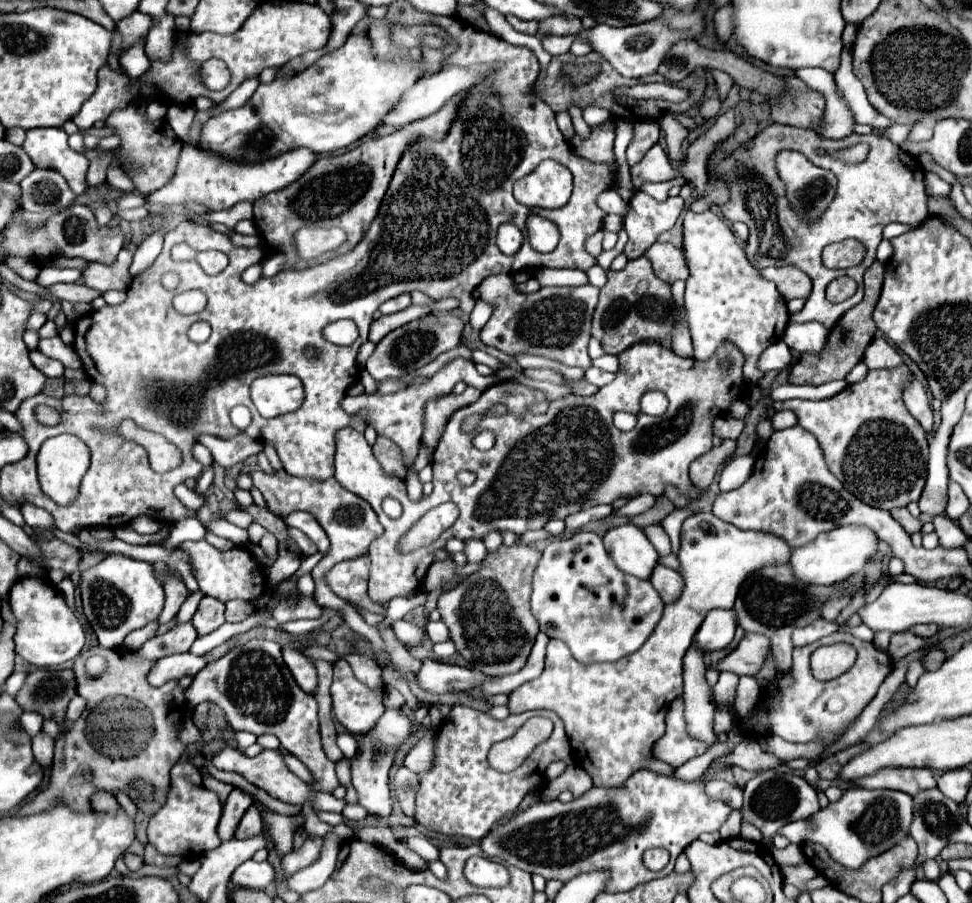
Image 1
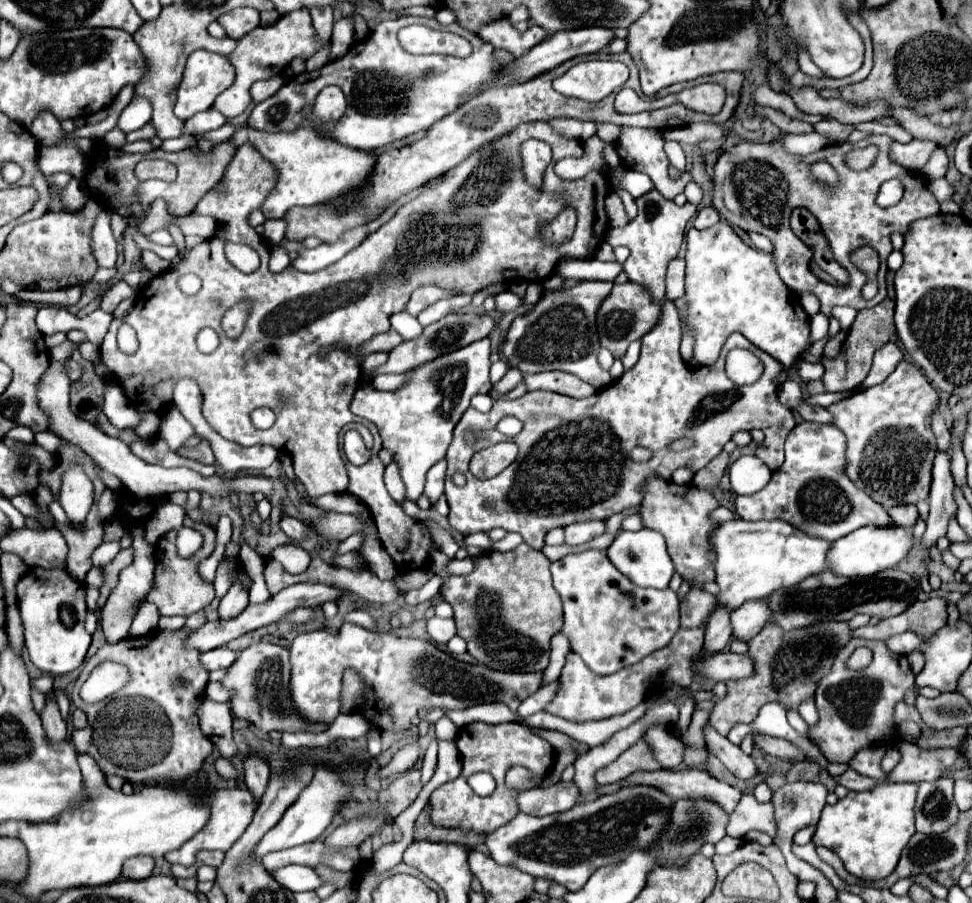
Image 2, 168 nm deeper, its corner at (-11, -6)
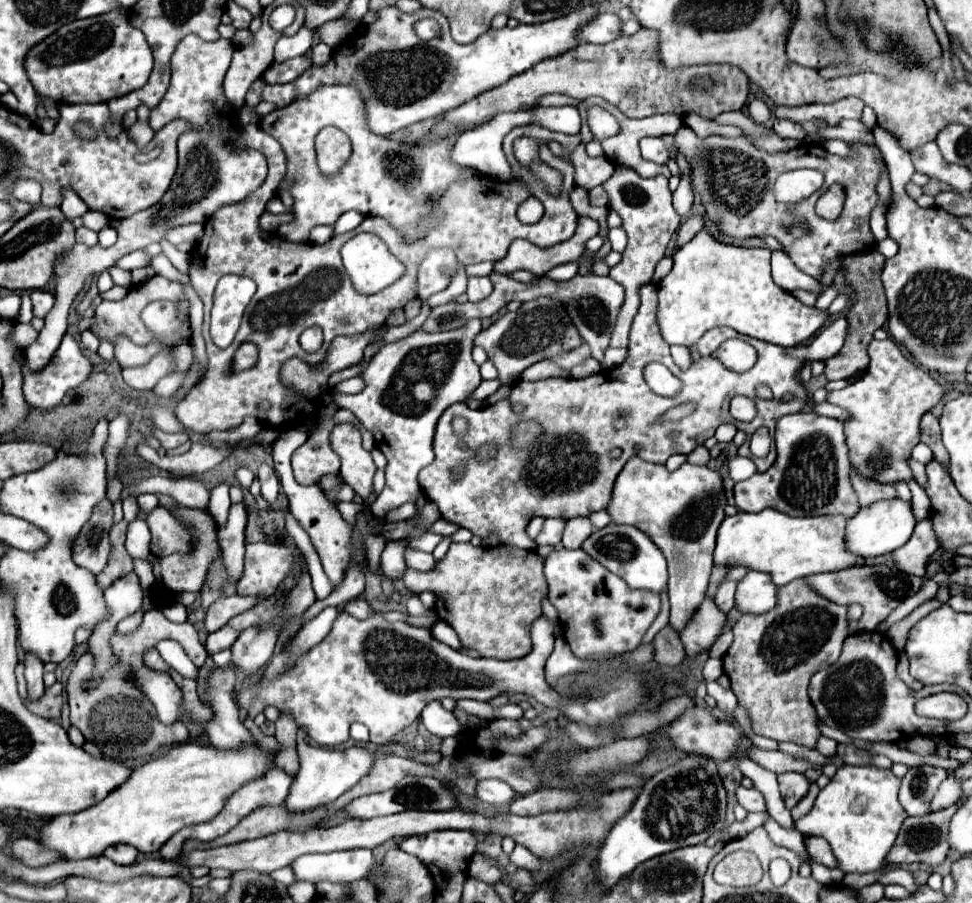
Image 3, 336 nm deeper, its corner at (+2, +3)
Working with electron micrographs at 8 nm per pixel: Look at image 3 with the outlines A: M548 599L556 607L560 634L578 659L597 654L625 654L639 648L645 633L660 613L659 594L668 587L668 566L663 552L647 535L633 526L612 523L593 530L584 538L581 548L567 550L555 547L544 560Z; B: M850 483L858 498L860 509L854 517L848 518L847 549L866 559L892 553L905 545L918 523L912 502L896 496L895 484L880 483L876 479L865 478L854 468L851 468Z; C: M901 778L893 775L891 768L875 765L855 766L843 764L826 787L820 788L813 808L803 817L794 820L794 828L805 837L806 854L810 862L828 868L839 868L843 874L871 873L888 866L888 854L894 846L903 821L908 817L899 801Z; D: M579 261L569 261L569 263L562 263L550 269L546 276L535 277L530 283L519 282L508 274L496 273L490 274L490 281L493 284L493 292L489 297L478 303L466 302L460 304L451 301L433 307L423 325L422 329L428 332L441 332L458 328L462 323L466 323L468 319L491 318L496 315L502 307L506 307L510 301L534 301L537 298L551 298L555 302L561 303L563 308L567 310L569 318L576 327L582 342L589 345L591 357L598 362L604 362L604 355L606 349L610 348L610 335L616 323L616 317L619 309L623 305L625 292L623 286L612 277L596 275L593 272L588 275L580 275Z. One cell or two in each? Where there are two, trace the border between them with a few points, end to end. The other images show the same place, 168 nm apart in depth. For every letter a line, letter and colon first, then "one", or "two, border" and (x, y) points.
A: two, border (580, 548), (608, 570), (621, 577), (633, 588), (652, 590), (658, 594)
B: two, border (896, 496), (882, 498), (860, 507)
C: two, border (805, 837), (808, 835), (822, 836), (831, 849), (837, 867)
D: two, border (577, 274), (566, 280), (546, 276)

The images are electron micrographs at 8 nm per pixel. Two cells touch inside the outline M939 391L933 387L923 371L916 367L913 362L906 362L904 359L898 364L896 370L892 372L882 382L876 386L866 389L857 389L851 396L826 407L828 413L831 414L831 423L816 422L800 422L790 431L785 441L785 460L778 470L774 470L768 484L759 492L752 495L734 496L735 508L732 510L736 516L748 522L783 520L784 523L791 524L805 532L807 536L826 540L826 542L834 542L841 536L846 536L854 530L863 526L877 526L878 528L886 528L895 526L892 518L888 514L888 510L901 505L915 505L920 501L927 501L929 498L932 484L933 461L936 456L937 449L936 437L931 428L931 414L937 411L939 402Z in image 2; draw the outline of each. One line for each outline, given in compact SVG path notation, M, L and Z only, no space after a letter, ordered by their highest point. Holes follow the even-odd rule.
M903 359L881 384L857 389L851 396L825 408L832 416L832 425L841 430L845 437L846 476L856 488L866 492L869 498L882 505L886 511L901 505L915 505L929 498L933 461L936 452L939 452L931 428L931 414L937 411L939 404L938 392L919 367Z
M800 422L785 441L785 460L768 484L752 495L734 496L736 516L748 522L783 520L807 536L834 542L863 526L895 526L882 505L854 486L845 473L846 444L832 423Z

